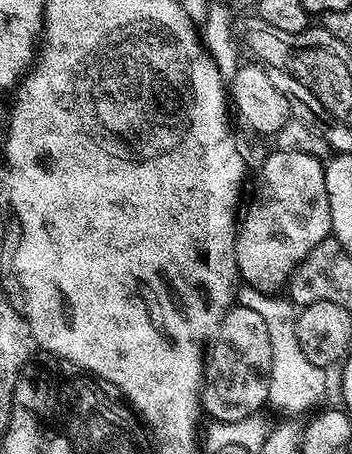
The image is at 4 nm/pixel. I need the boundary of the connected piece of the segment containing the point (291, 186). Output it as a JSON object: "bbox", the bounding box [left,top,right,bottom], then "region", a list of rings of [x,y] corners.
{"bbox":[234,150,331,294],"region":[[[274,150],[263,160],[254,182],[254,199],[236,226],[234,251],[238,277],[260,292],[278,294],[308,252],[331,234],[323,159],[315,154]]]}

